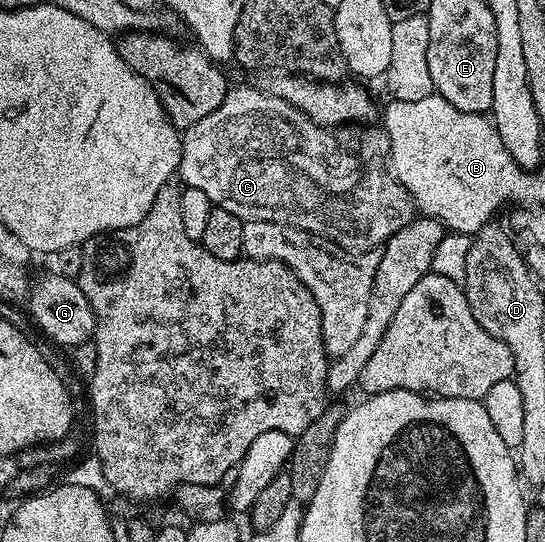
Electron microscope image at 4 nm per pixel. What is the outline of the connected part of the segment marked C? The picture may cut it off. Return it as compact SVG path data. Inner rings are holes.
M228 88L225 99L217 111L212 111L210 115L205 115L201 123L193 123L182 134L181 140L181 159L177 170L177 177L186 187L197 187L197 191L205 191L209 195L212 206L216 209L224 209L233 215L237 215L244 222L251 220L275 221L277 224L292 226L298 230L306 231L310 236L316 239L322 239L331 245L338 247L343 253L355 255L355 253L367 253L370 249L378 250L384 241L390 239L397 231L401 231L409 222L414 221L417 216L415 202L411 200L410 195L397 183L397 179L392 175L390 168L385 164L385 155L390 154L389 139L382 128L376 127L368 133L363 133L359 137L359 146L356 149L350 149L347 145L342 145L334 137L332 130L326 125L313 123L297 107L285 103L285 99L274 97L269 91L263 93L259 89L235 89Z

